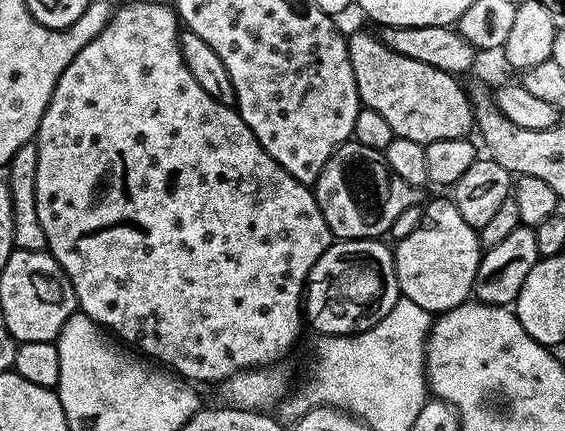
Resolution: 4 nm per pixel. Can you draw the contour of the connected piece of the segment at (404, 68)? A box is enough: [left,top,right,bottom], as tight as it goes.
[347,32,475,146]

